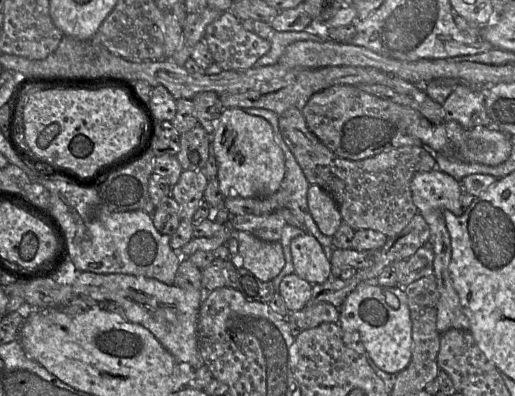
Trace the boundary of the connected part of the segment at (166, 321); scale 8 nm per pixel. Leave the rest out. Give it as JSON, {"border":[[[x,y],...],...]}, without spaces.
{"border":[[[91,272],[80,273],[74,283],[74,292],[89,295],[95,300],[118,303],[125,310],[127,320],[149,330],[177,360],[188,363],[194,370],[204,365],[197,339],[197,323],[204,289],[183,289],[143,276]]]}

